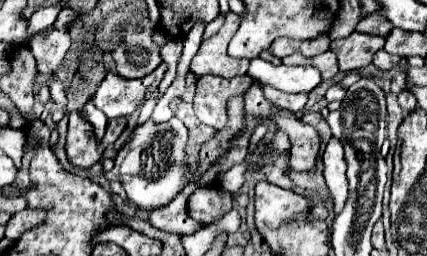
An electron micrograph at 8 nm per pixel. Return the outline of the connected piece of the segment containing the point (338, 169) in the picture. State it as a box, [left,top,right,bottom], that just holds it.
[323,138,349,218]

